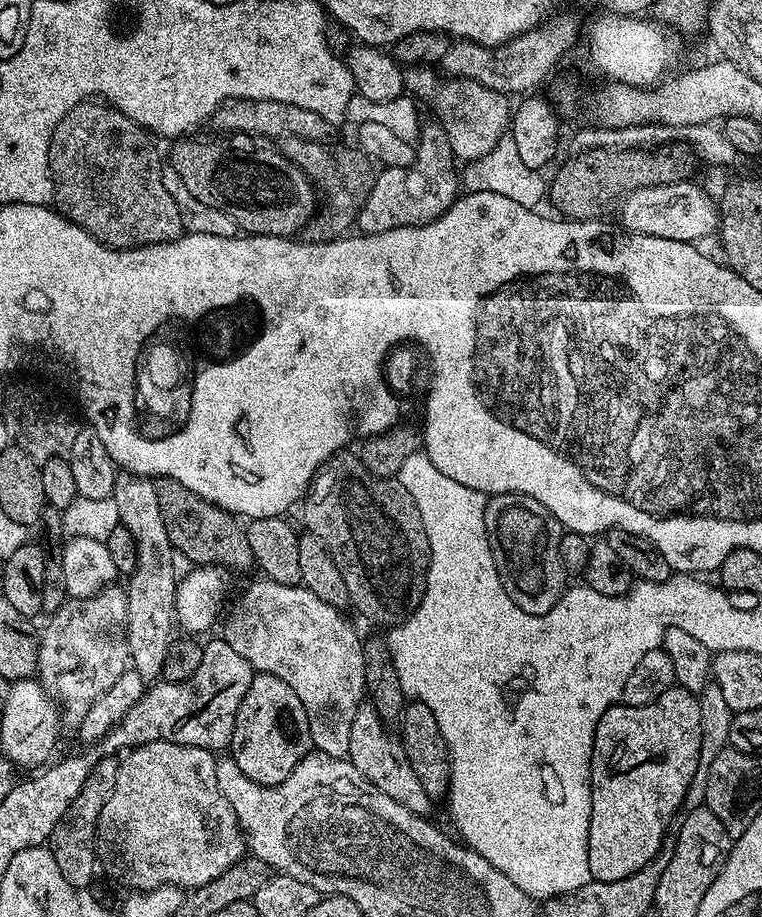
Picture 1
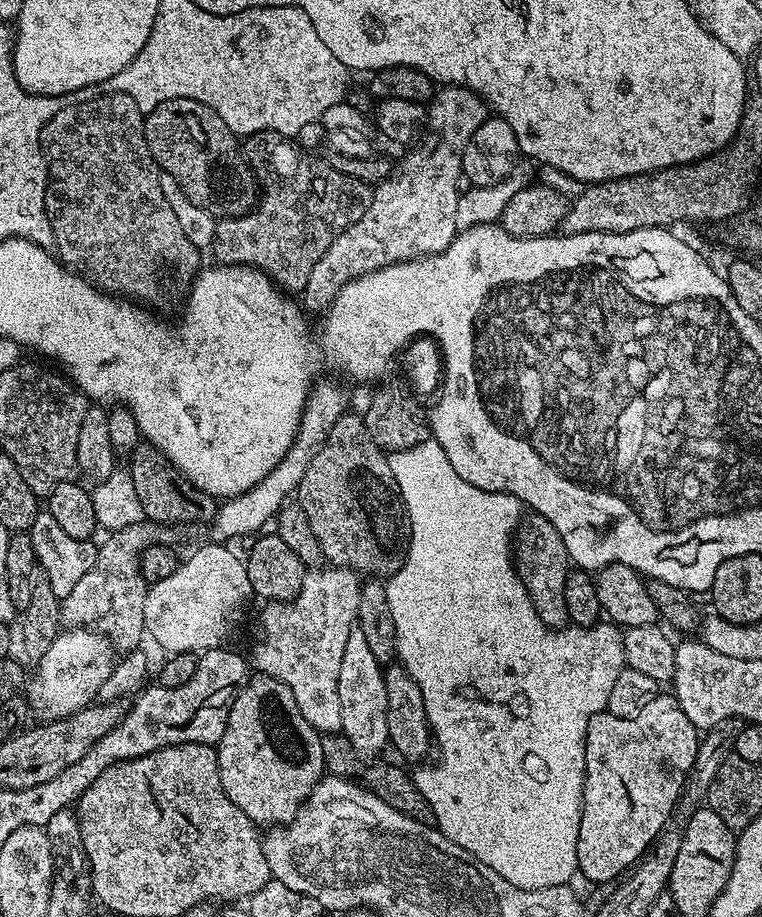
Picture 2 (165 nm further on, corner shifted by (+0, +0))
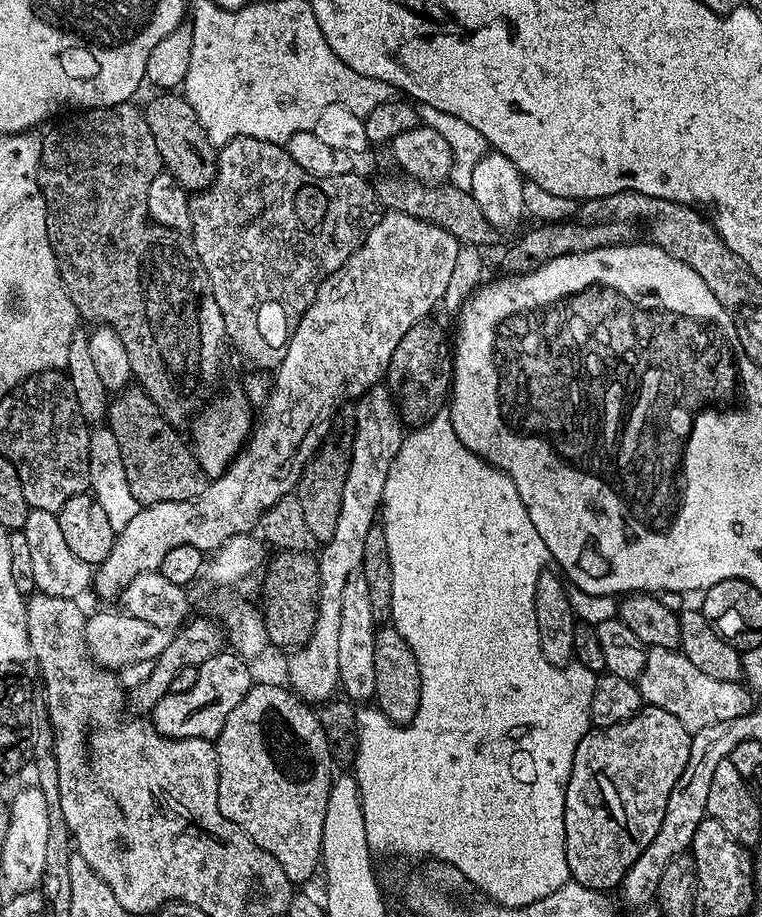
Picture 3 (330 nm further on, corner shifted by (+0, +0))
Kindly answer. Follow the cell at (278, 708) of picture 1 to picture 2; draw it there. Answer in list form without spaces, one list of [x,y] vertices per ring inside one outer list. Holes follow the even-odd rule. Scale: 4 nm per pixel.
[[[263,674],[253,675],[238,698],[234,698],[226,718],[226,730],[215,750],[222,790],[226,790],[230,802],[234,802],[234,806],[238,806],[238,810],[242,810],[242,814],[249,816],[257,826],[290,823],[326,772],[321,733],[302,718],[302,710],[298,710],[298,702],[294,702],[294,694],[290,694],[286,685]]]

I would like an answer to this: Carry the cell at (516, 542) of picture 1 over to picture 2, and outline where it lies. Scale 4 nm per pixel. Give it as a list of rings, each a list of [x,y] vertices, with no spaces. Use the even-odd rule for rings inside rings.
[[[528,514],[521,519],[520,525],[514,533],[514,563],[516,572],[522,578],[526,590],[530,594],[530,602],[536,607],[538,618],[547,628],[562,628],[569,623],[568,611],[566,610],[566,578],[570,571],[570,561],[566,542],[562,542],[562,534],[554,530],[554,522],[535,514]]]

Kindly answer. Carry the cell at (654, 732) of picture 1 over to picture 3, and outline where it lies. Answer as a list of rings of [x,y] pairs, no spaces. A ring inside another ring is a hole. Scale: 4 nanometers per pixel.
[[[644,706],[634,718],[609,728],[590,730],[582,738],[582,742],[578,742],[578,750],[574,750],[574,766],[570,770],[570,778],[566,786],[566,810],[564,811],[566,866],[569,877],[575,883],[599,892],[619,889],[620,885],[624,883],[624,876],[630,870],[630,866],[634,866],[634,862],[638,862],[638,854],[642,854],[642,850],[646,850],[646,846],[650,846],[654,834],[658,834],[658,826],[662,826],[662,814],[666,814],[666,802],[670,802],[670,790],[674,790],[674,782],[678,782],[682,770],[686,770],[686,762],[690,758],[692,737],[693,733],[688,732],[686,726],[682,726],[682,722],[678,722],[678,718],[674,714],[661,708]]]

